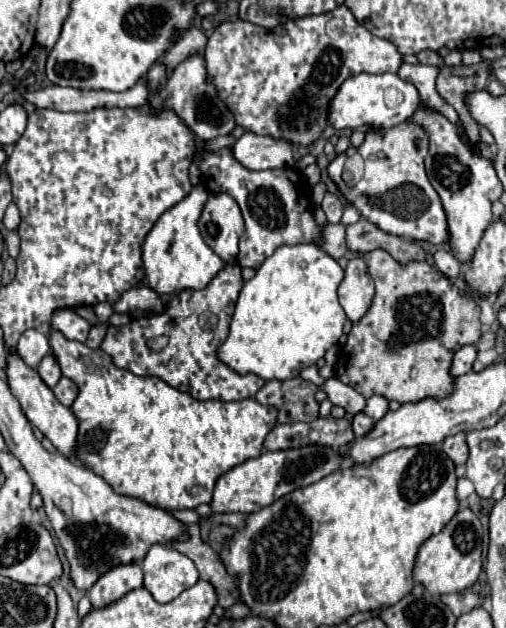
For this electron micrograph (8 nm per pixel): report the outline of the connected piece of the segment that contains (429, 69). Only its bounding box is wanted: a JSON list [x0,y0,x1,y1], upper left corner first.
[399,64,457,124]

